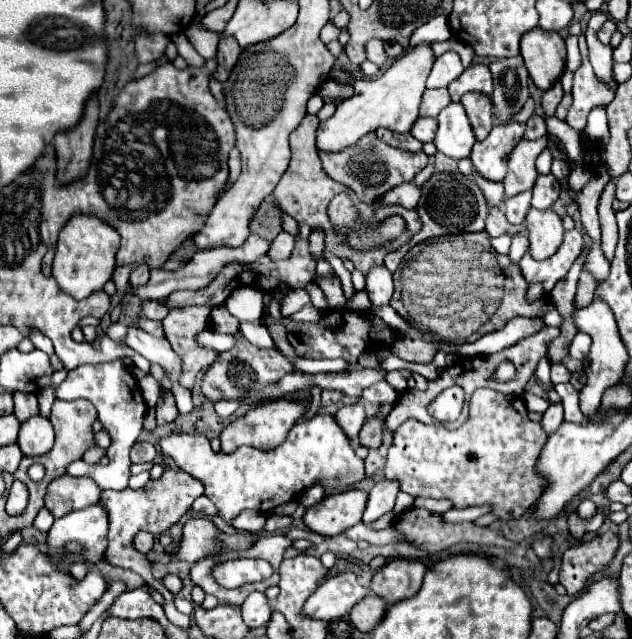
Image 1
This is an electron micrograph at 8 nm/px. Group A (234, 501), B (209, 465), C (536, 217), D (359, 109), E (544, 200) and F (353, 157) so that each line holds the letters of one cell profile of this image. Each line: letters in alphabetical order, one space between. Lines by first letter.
A B
C
D
E
F

